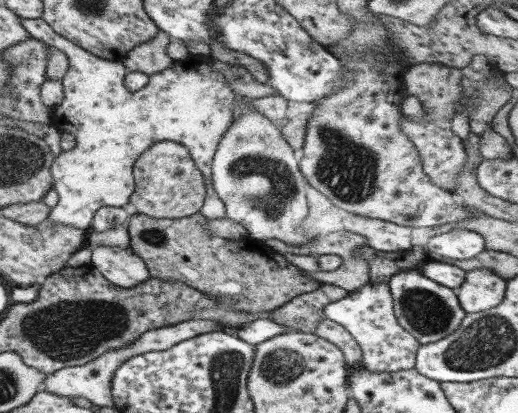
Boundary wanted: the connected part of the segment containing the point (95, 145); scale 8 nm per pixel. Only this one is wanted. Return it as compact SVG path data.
M41 18L21 19L22 28L30 34L31 39L41 41L44 45L58 49L66 56L68 68L61 78L62 100L50 109L50 124L60 133L68 132L74 136L75 145L70 150L61 151L49 165L52 180L51 189L58 195L56 205L48 211L48 226L72 226L74 229L88 229L94 211L102 206L121 207L129 202L134 190L132 165L134 161L152 144L160 141L172 141L188 149L188 154L195 162L196 168L203 176L205 197L199 213L206 219L226 217L223 202L216 196L211 185L211 162L214 151L226 132L230 122L229 105L234 101L234 93L229 90L228 77L212 70L212 59L207 56L174 61L170 68L151 74L147 83L132 92L126 90L123 76L126 70L121 61L98 58L86 50L58 35Z

